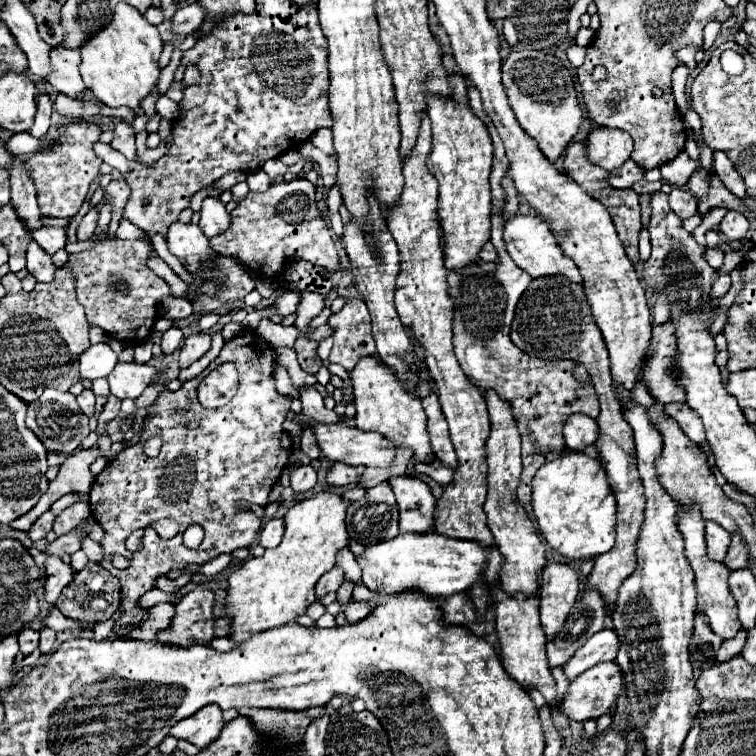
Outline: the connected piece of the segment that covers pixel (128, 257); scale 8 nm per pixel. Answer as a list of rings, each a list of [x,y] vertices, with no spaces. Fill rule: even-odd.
[[[103,240],[91,250],[71,254],[69,268],[77,286],[77,300],[85,308],[89,326],[105,330],[115,340],[121,342],[141,342],[149,336],[155,318],[157,306],[163,296],[169,296],[169,286],[147,268],[147,258],[151,256],[151,244],[145,240]],[[111,276],[125,278],[129,294],[119,294],[115,284],[109,282]]]

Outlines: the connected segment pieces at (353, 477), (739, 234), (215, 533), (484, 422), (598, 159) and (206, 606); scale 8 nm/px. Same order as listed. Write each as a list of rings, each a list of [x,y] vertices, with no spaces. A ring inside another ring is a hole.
[[[335,462],[327,472],[327,484],[329,486],[357,484],[363,470],[365,470],[363,466],[349,466],[349,464],[343,464],[343,462]]]
[[[727,212],[719,224],[719,234],[727,240],[743,240],[749,230],[749,220],[741,212]]]
[[[243,330],[241,336],[225,342],[221,354],[205,372],[185,382],[177,392],[165,390],[157,398],[157,414],[147,420],[141,440],[135,446],[123,448],[95,478],[89,506],[95,522],[105,532],[99,542],[103,548],[103,560],[99,564],[117,576],[121,584],[119,618],[113,626],[111,640],[129,640],[129,636],[121,634],[121,628],[139,626],[149,616],[149,608],[141,608],[139,600],[145,592],[155,588],[159,576],[169,576],[171,570],[183,570],[191,564],[205,564],[219,554],[249,548],[255,542],[261,518],[253,512],[241,512],[237,502],[243,500],[265,508],[269,492],[293,452],[293,442],[283,430],[291,398],[275,390],[275,380],[271,376],[273,366],[273,348],[251,330]],[[223,362],[233,362],[237,366],[239,392],[223,408],[207,410],[197,400],[197,386]],[[153,434],[163,436],[163,448],[157,458],[147,458],[143,446]],[[163,518],[173,518],[181,526],[179,534],[171,540],[163,540],[153,530],[153,524]],[[191,524],[199,524],[205,530],[205,538],[197,550],[187,548],[181,540]],[[139,528],[145,530],[141,550],[129,552],[125,548],[125,538]],[[113,554],[125,556],[131,566],[127,570],[113,568]]]
[[[423,114],[419,140],[413,148],[413,154],[403,164],[405,188],[399,198],[399,206],[387,212],[387,228],[393,234],[399,256],[401,272],[397,278],[395,306],[399,320],[411,328],[413,338],[425,350],[425,362],[433,382],[437,384],[437,396],[443,408],[443,414],[449,422],[451,442],[459,458],[459,468],[455,470],[455,482],[443,490],[443,496],[435,508],[435,532],[455,538],[455,540],[475,540],[485,548],[495,546],[491,530],[487,528],[483,502],[487,496],[487,450],[485,442],[491,432],[487,404],[483,394],[467,380],[459,362],[453,354],[453,300],[447,292],[447,268],[443,266],[443,248],[439,232],[439,214],[437,198],[439,188],[435,176],[427,170],[427,156],[431,152],[431,120]]]
[[[595,128],[587,136],[587,158],[589,162],[611,170],[619,168],[629,160],[633,152],[633,140],[627,132],[615,128]]]
[[[189,592],[179,604],[175,604],[175,610],[177,614],[173,618],[173,628],[169,632],[161,632],[159,638],[183,648],[197,642],[203,646],[209,644],[213,638],[213,594]]]

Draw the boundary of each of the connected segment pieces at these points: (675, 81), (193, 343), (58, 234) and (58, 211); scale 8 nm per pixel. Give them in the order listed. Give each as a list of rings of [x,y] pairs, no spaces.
[[[681,63],[672,74],[672,90],[676,104],[681,114],[685,114],[689,110],[689,104],[686,97],[686,81],[689,70],[686,64]]]
[[[209,334],[189,336],[181,348],[181,354],[179,354],[179,368],[189,368],[203,354],[207,354],[209,348],[211,348],[211,336]]]
[[[41,228],[39,232],[33,232],[33,240],[49,254],[55,254],[57,250],[65,248],[67,234],[65,228]]]
[[[71,120],[59,126],[59,138],[55,148],[45,148],[25,160],[25,168],[35,184],[39,210],[43,216],[71,218],[79,212],[93,178],[99,174],[101,158],[95,154],[93,144],[99,140],[101,128],[93,122]]]

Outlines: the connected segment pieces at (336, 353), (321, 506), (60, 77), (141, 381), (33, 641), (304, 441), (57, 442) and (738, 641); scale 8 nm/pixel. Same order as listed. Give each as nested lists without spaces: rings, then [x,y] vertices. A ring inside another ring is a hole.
[[[347,300],[339,312],[331,314],[327,323],[335,328],[329,362],[341,364],[347,372],[351,372],[359,358],[377,356],[371,336],[371,318],[363,300]]]
[[[319,492],[309,500],[297,502],[287,514],[285,514],[285,536],[283,542],[273,548],[265,550],[261,558],[249,558],[237,572],[229,576],[229,588],[227,588],[227,598],[225,598],[225,614],[231,620],[231,630],[229,638],[233,642],[245,642],[251,634],[279,628],[283,624],[293,622],[297,616],[305,614],[307,606],[317,602],[315,596],[315,584],[317,580],[329,572],[335,566],[335,556],[341,548],[347,546],[347,526],[345,526],[345,510],[349,502],[345,502],[341,496],[333,492]]]
[[[51,48],[51,72],[47,74],[47,82],[61,94],[71,98],[87,96],[87,88],[79,76],[79,52],[67,48]]]
[[[117,362],[107,380],[111,386],[111,394],[123,400],[123,398],[139,398],[157,374],[159,370],[155,370],[149,364]]]
[[[25,626],[21,632],[19,632],[19,648],[25,656],[29,656],[35,648],[39,646],[39,632]]]
[[[303,430],[303,436],[301,436],[301,452],[305,452],[309,458],[319,458],[321,450],[313,438],[313,432],[311,430]]]
[[[47,388],[47,392],[43,392],[43,396],[35,400],[35,404],[29,404],[27,420],[25,420],[25,426],[43,442],[49,454],[57,454],[57,452],[73,454],[81,446],[83,438],[89,434],[87,424],[89,420],[79,412],[75,396],[71,392],[59,392],[53,388]]]
[[[741,630],[739,636],[735,636],[735,640],[725,640],[723,646],[719,648],[719,652],[715,654],[715,660],[717,662],[727,662],[727,660],[739,656],[743,644],[745,644],[745,630]]]

